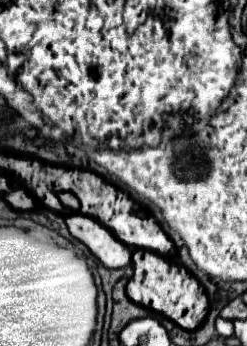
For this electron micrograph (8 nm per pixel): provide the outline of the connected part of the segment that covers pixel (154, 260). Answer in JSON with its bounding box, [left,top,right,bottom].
[126,250,210,330]

